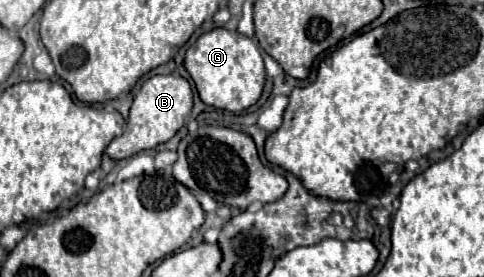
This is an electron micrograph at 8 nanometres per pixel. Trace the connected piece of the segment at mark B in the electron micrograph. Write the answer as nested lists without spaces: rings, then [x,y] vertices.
[[[167,74],[167,76],[147,78],[143,82],[139,94],[133,100],[125,132],[121,136],[117,136],[115,140],[111,140],[111,144],[107,146],[105,152],[113,160],[125,160],[141,150],[149,150],[159,144],[165,144],[185,124],[187,116],[191,114],[191,108],[193,108],[193,90],[191,90],[191,84],[183,76]]]

